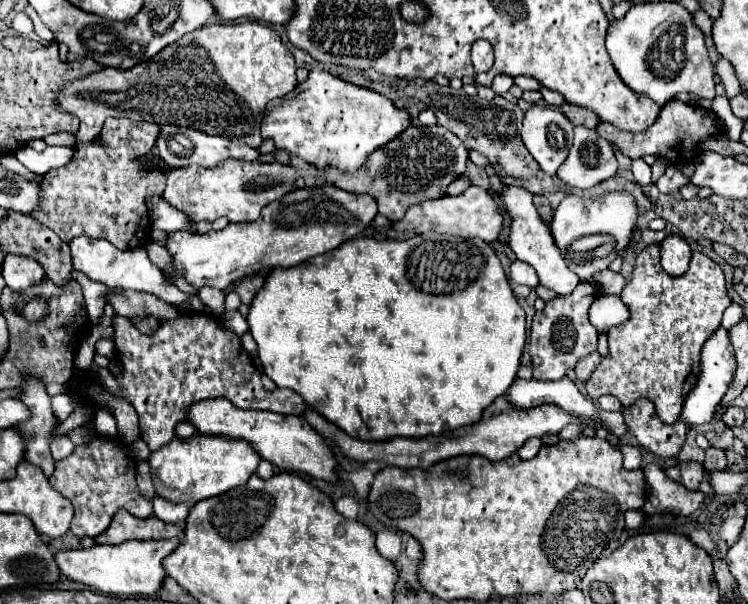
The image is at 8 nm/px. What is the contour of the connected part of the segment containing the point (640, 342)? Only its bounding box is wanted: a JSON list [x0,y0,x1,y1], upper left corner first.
[585,244,731,424]

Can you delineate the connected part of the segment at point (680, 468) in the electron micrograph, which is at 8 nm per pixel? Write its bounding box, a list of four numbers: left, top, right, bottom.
[665,462,705,492]

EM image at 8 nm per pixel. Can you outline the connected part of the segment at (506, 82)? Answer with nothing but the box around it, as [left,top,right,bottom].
[491,74,513,94]

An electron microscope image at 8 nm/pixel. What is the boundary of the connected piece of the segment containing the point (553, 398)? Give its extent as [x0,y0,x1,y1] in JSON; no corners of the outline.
[507,376,599,420]

